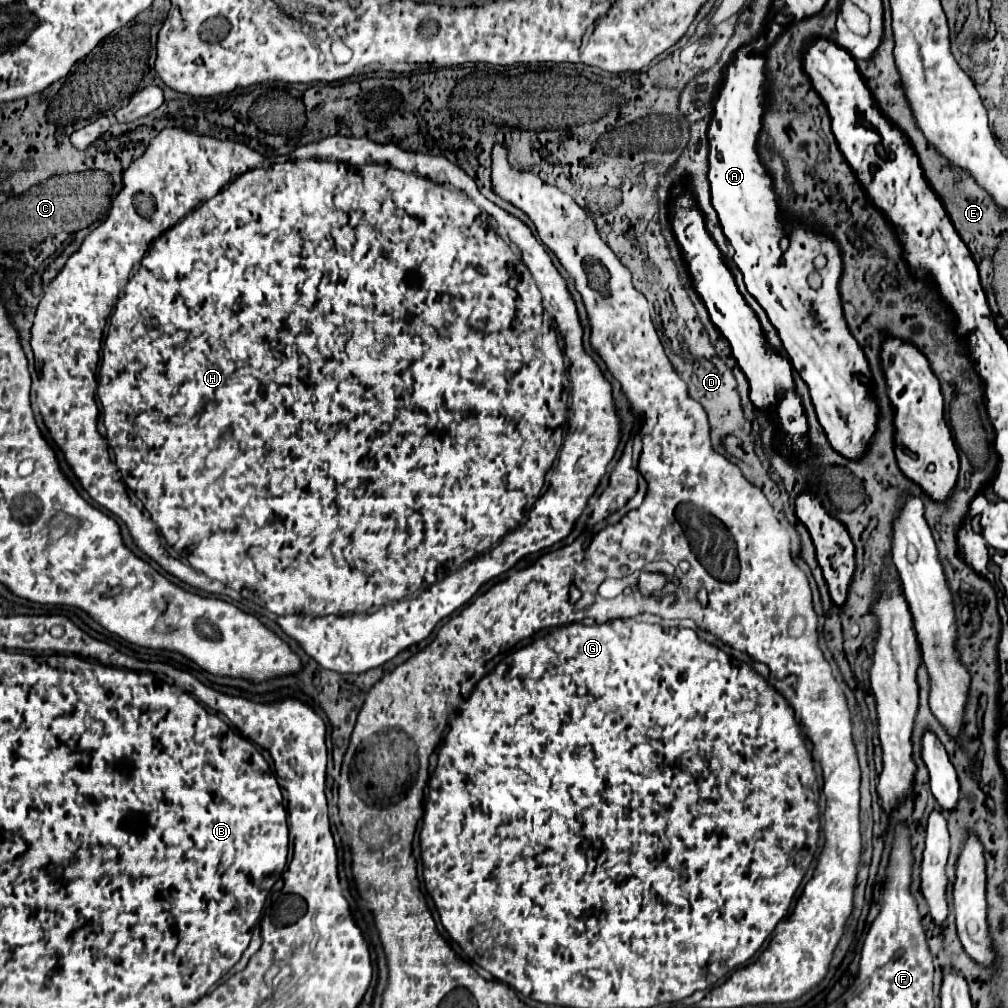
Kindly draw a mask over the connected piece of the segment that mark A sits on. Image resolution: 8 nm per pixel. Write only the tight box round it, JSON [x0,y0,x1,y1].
[708,34,878,458]

